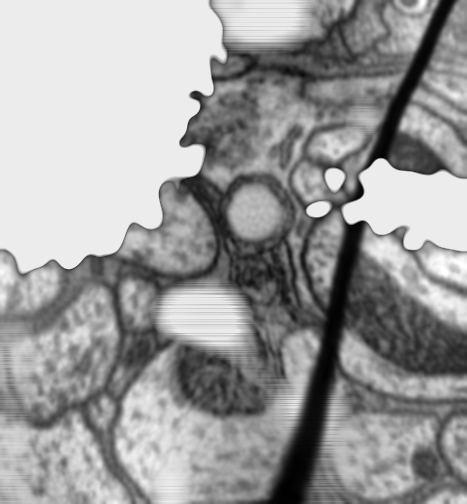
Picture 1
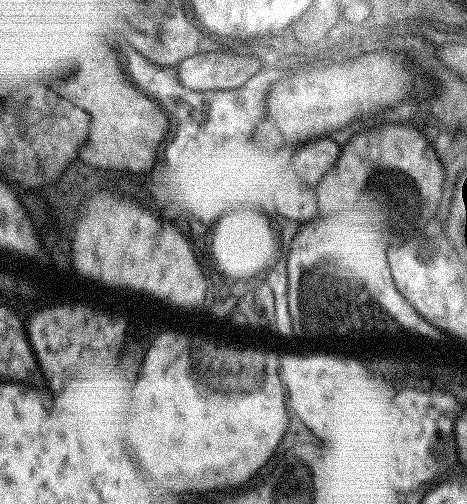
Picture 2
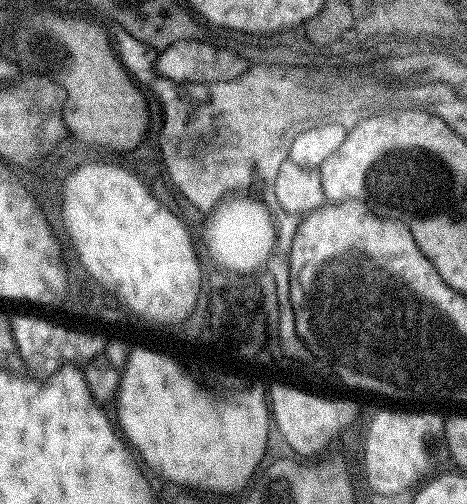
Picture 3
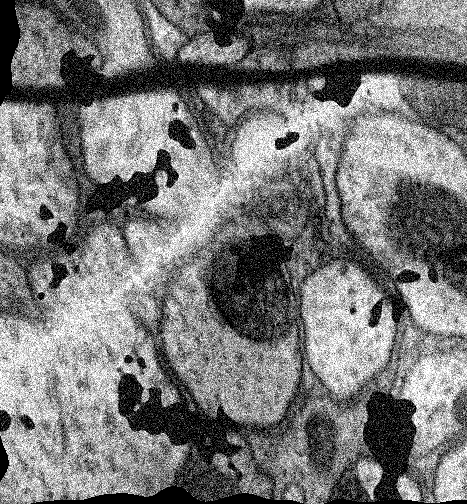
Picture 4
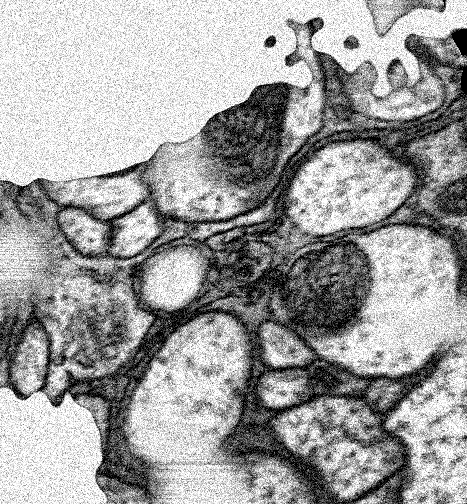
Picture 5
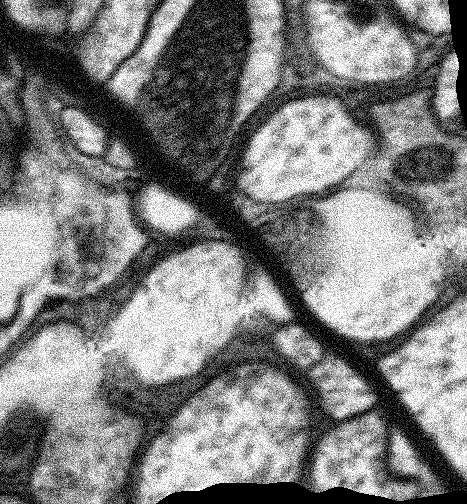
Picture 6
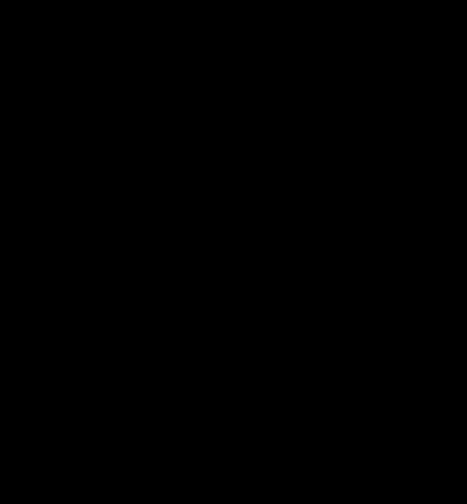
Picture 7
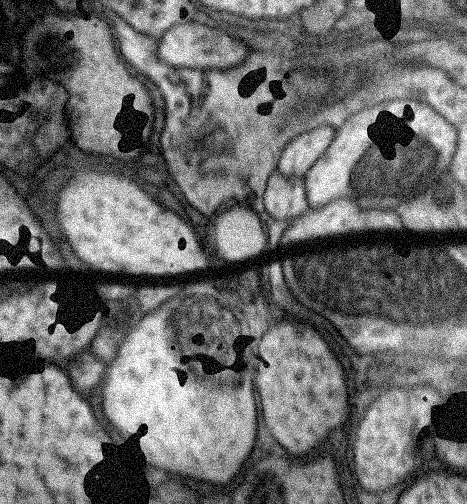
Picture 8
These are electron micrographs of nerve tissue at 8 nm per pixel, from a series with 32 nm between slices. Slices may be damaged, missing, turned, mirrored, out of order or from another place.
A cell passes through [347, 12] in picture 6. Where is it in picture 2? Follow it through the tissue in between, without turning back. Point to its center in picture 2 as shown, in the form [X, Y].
[418, 438]

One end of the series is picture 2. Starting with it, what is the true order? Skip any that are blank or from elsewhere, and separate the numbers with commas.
2, 8, 3, 6, 5, 1, 4

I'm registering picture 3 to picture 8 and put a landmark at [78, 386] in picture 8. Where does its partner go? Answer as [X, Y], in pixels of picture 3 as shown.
[97, 398]

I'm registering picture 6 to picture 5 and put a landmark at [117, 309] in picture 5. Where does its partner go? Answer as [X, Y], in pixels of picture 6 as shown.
[110, 221]

